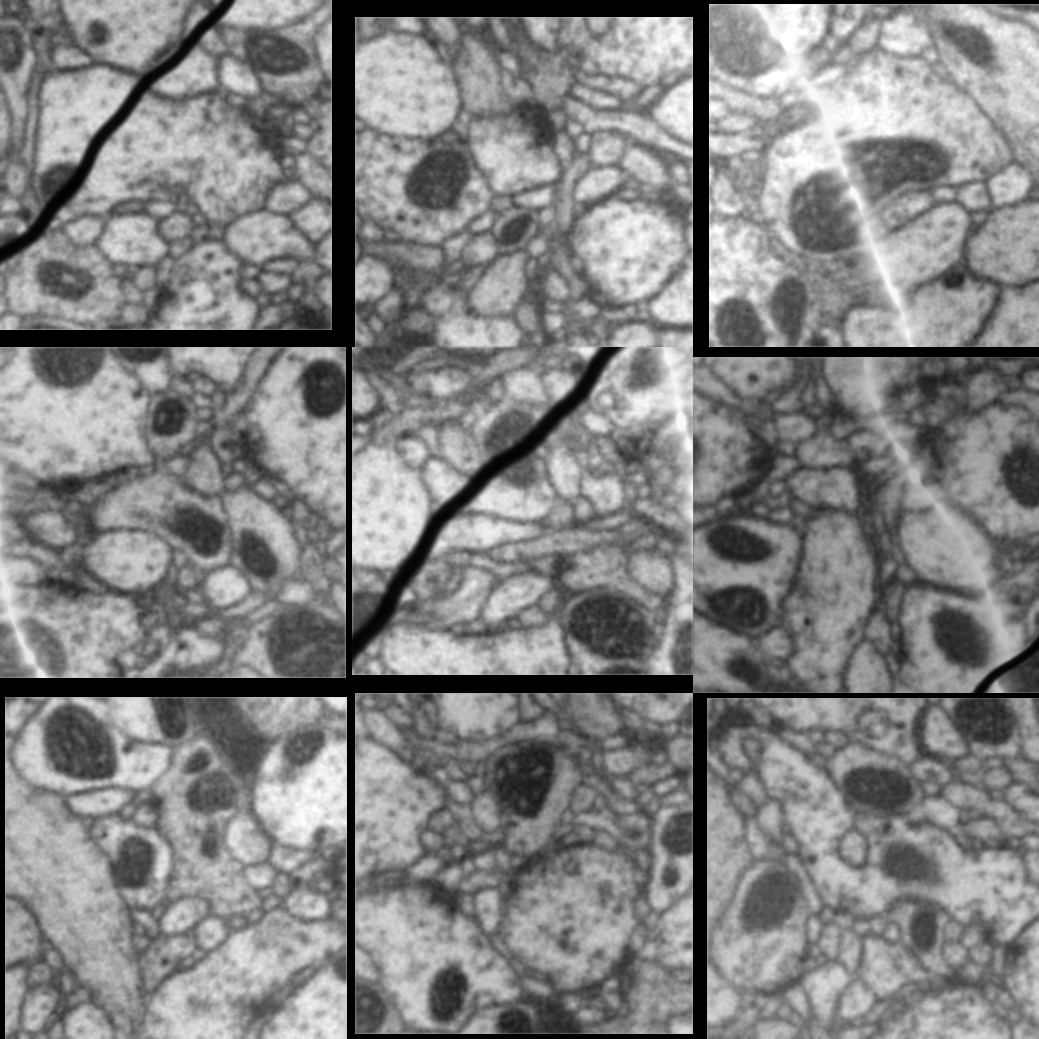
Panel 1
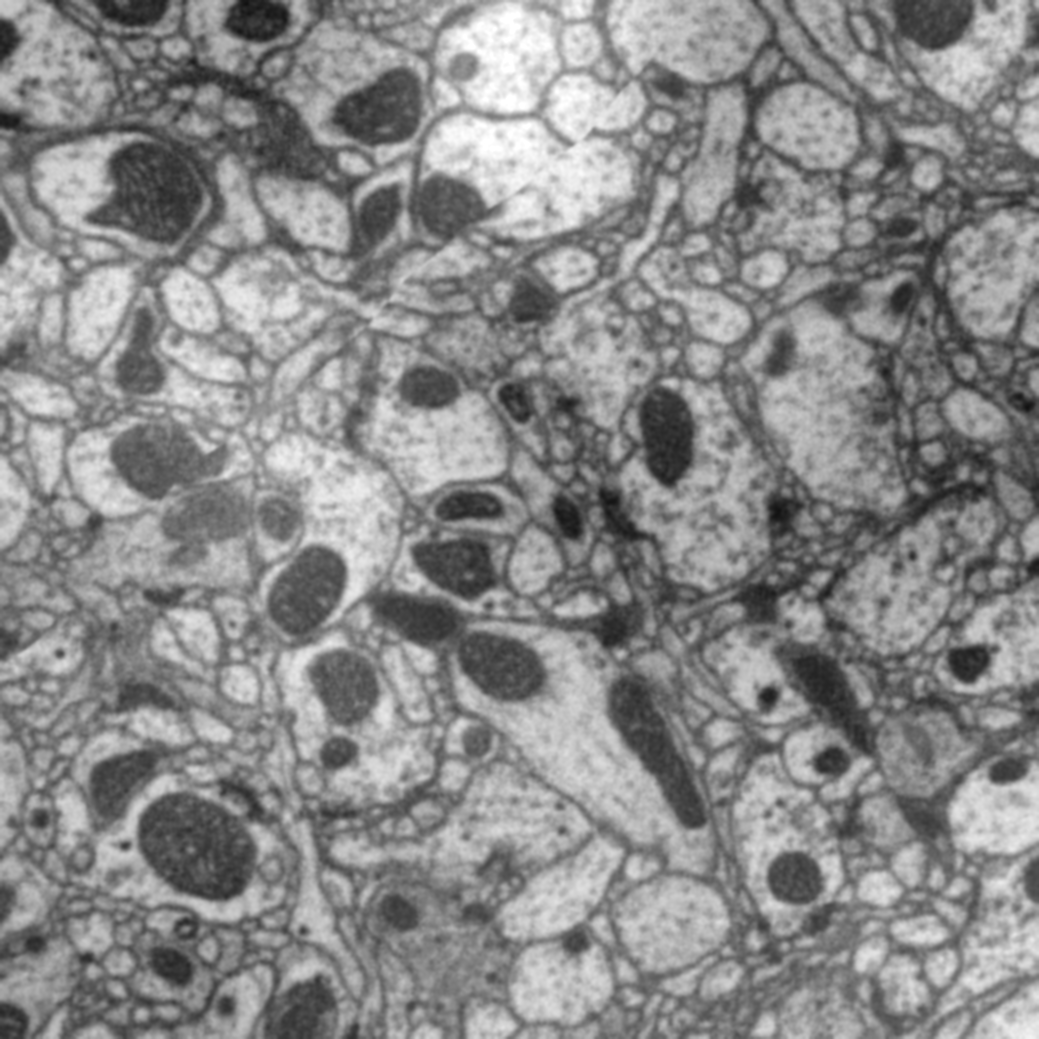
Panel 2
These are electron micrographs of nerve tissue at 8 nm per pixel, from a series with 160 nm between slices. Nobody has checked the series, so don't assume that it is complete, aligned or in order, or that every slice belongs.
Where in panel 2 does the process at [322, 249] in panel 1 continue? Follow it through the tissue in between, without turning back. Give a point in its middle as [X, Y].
[764, 271]

